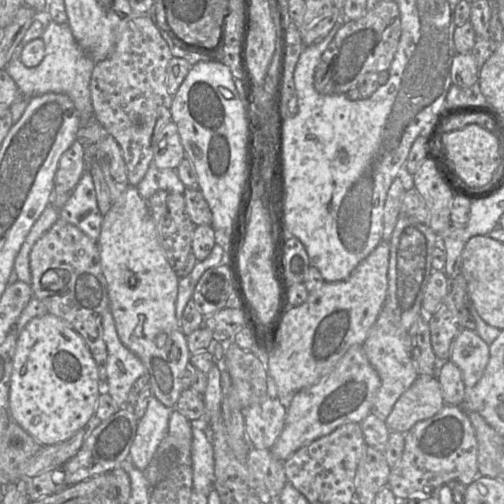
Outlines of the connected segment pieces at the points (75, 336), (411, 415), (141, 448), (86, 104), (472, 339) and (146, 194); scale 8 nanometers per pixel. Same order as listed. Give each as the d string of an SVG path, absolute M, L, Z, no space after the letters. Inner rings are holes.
M46 314L31 319L17 338L10 380L10 412L13 421L42 446L70 439L95 416L97 400L104 390L97 364L84 339L62 319Z
M420 374L396 401L385 423L390 432L407 433L417 422L434 416L445 405L438 379Z
M154 395L149 398L145 414L138 421L136 435L126 458L139 470L143 471L149 465L166 436L172 409L174 408L164 406Z
M48 21L41 39L45 45L45 54L38 66L28 68L20 59L12 58L5 67L21 94L25 98L33 98L45 93L66 94L76 106L80 126L96 121L90 91L95 62L78 44L68 23L58 24Z
M462 328L450 345L449 359L461 370L466 388L481 379L489 358L489 345L475 331Z
M152 163L136 189L144 200L148 200L158 190L168 190L183 195L186 187L175 169L159 169Z

